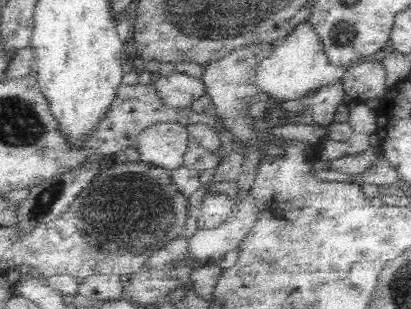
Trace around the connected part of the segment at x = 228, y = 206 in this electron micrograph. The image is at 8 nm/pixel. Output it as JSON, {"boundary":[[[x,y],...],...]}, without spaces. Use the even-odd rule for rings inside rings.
{"boundary":[[[206,193],[203,196],[200,210],[194,213],[197,218],[197,227],[202,229],[216,228],[226,220],[234,208],[234,199],[226,194]]]}

